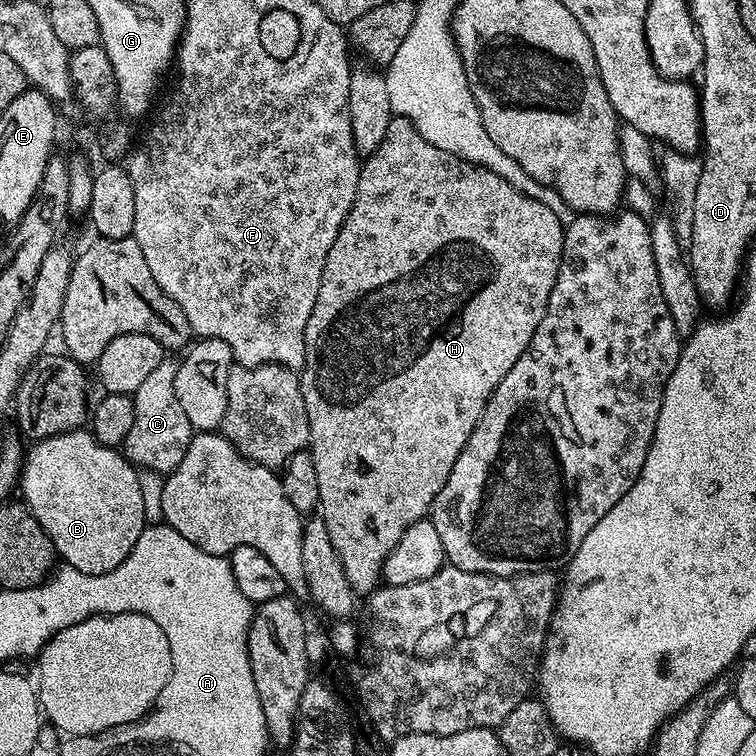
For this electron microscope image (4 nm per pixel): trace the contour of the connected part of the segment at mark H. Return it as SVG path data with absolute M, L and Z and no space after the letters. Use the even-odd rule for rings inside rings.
M393 115L390 126L386 126L386 134L382 137L378 150L374 150L361 163L358 190L354 194L350 214L346 214L346 218L342 222L342 230L338 230L338 238L334 238L334 246L330 246L330 254L326 254L326 266L322 266L322 282L318 286L318 298L314 302L314 310L306 322L304 366L298 372L302 386L302 402L306 402L306 418L310 422L308 442L314 458L314 471L318 474L318 498L320 499L318 516L319 519L326 522L326 530L330 530L330 542L334 542L334 550L338 550L338 558L342 558L342 570L346 570L346 578L350 582L353 592L371 594L377 590L390 550L394 550L394 546L398 546L398 542L407 528L414 526L414 522L425 519L431 513L434 498L438 498L438 490L442 490L442 486L446 486L446 478L450 478L450 470L454 470L454 462L458 462L458 454L462 454L474 426L482 418L482 410L486 406L486 402L491 398L498 382L502 382L502 378L506 378L506 374L510 374L510 366L514 366L514 362L518 362L518 358L522 358L526 346L530 346L530 338L534 338L534 330L538 330L538 326L546 314L546 306L550 302L550 294L554 291L554 282L558 278L558 266L564 245L564 230L562 222L558 222L558 218L554 214L554 210L550 210L550 206L542 206L542 202L534 202L534 198L514 190L514 186L510 186L510 182L506 182L506 178L498 178L498 174L494 174L490 170L480 168L477 164L471 164L465 160L459 160L454 154L446 154L446 150L438 150L438 146L426 142L426 138L422 138L422 134L418 134L415 126L404 116Z

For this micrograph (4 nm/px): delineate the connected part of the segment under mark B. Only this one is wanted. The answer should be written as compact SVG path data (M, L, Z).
M77 430L67 432L66 434L58 434L51 436L45 440L35 441L31 445L32 449L27 449L26 455L22 460L20 470L20 478L18 481L18 492L21 492L23 503L28 505L28 511L32 517L42 526L42 530L46 530L46 534L50 538L50 542L56 548L56 555L67 567L78 570L82 574L90 574L97 576L98 574L106 574L110 570L114 570L118 566L122 566L124 559L130 554L130 550L134 550L134 542L138 542L138 534L142 534L142 530L146 527L142 506L142 493L139 489L140 472L133 464L124 457L123 451L115 448L107 448L102 442L98 442L98 438L92 435L88 430Z

